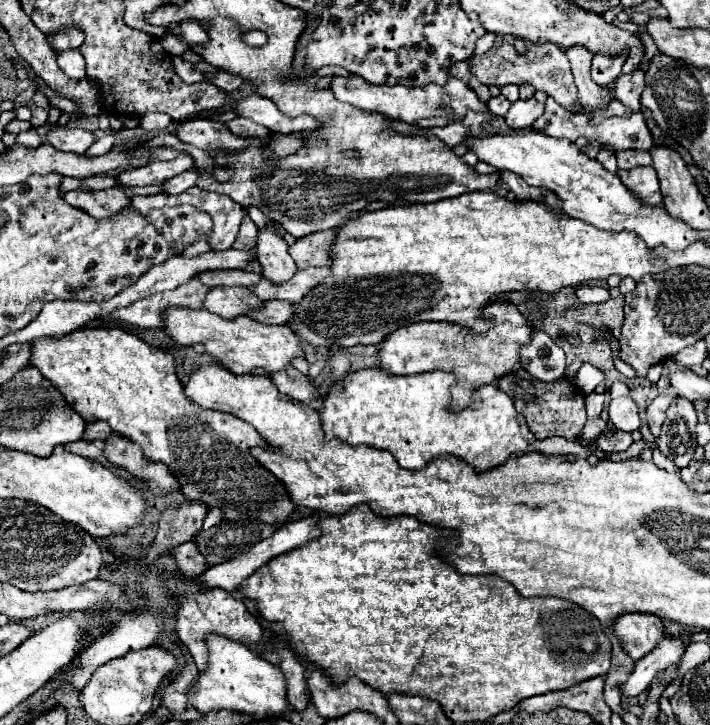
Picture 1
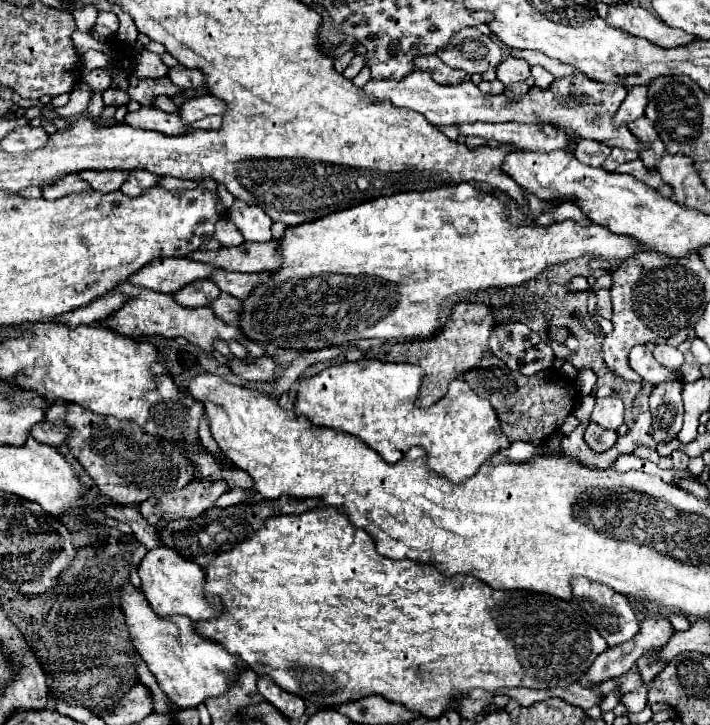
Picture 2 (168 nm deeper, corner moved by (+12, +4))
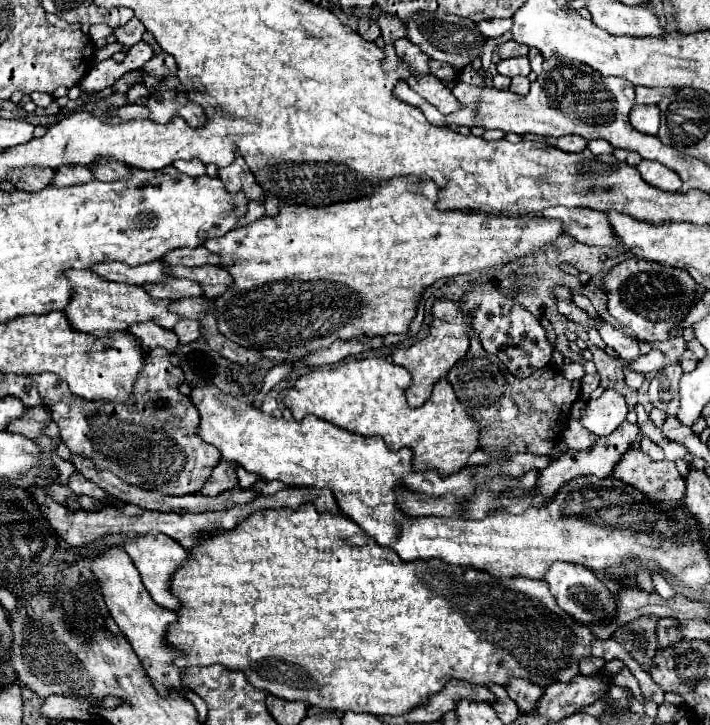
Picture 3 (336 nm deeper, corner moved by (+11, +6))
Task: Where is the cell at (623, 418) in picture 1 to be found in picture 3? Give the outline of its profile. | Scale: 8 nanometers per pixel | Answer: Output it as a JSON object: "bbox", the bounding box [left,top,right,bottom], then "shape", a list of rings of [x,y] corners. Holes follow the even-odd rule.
{"bbox":[579,390,627,436],"shape":[[[605,390],[597,400],[589,400],[581,412],[579,422],[595,436],[611,434],[625,422],[627,404],[617,390]]]}

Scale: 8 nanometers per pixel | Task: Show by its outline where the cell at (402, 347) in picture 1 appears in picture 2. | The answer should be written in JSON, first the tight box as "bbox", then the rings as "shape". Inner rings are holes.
{"bbox":[386,302,496,408],"shape":[[[476,302],[456,304],[452,308],[452,318],[444,324],[440,334],[436,334],[434,338],[426,338],[426,340],[398,342],[386,354],[386,360],[418,364],[424,370],[424,384],[422,384],[420,400],[416,404],[422,408],[428,408],[446,396],[448,384],[452,380],[460,378],[464,372],[468,372],[470,368],[480,364],[480,360],[488,352],[488,340],[494,330],[496,330],[496,318],[494,318],[494,310],[490,306],[476,304]]]}

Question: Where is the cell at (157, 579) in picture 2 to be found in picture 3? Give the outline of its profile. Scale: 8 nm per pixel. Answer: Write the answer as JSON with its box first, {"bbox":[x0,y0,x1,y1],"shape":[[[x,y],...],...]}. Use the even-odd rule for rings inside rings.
{"bbox":[123,534,187,610],"shape":[[[143,534],[143,536],[135,536],[135,538],[127,538],[123,542],[123,548],[125,552],[131,556],[133,564],[137,566],[139,574],[141,574],[141,580],[147,588],[147,592],[151,594],[151,598],[163,606],[163,608],[169,608],[169,610],[177,610],[179,608],[179,602],[177,598],[169,592],[169,582],[171,582],[171,576],[175,574],[175,570],[181,566],[181,562],[187,558],[187,550],[179,546],[179,542],[175,542],[173,538],[169,538],[167,534]]]}

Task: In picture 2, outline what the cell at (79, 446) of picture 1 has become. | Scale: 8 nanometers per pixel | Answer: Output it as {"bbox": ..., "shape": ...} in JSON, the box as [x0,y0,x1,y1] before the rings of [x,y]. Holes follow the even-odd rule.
{"bbox":[30,422,66,448],"shape":[[[44,422],[44,426],[34,426],[30,432],[32,432],[32,436],[34,436],[38,442],[48,444],[48,446],[54,446],[54,448],[58,448],[62,442],[66,442],[66,436],[62,438],[62,436],[60,436],[60,430],[50,428],[46,422]]]}

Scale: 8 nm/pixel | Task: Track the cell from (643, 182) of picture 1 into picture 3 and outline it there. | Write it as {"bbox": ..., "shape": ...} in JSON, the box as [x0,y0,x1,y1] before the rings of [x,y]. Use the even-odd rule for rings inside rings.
{"bbox":[637,160,681,192],"shape":[[[641,160],[641,164],[637,166],[637,170],[641,172],[641,178],[645,182],[649,182],[651,186],[655,186],[655,188],[669,190],[669,192],[681,190],[681,178],[677,178],[677,172],[669,170],[667,166],[663,166],[659,162]]]}

